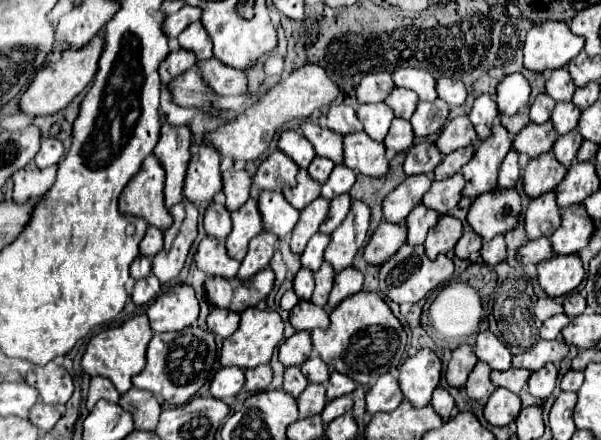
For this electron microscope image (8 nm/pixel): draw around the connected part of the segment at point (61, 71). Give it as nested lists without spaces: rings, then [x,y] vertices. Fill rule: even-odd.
[[[97,34],[89,44],[85,44],[83,48],[67,48],[63,50],[61,58],[57,62],[51,62],[49,66],[45,66],[35,80],[27,86],[27,90],[21,96],[21,110],[31,114],[31,116],[45,116],[45,114],[55,114],[59,110],[63,110],[95,76],[97,72],[97,64],[99,64],[99,56],[103,52],[103,34]]]

